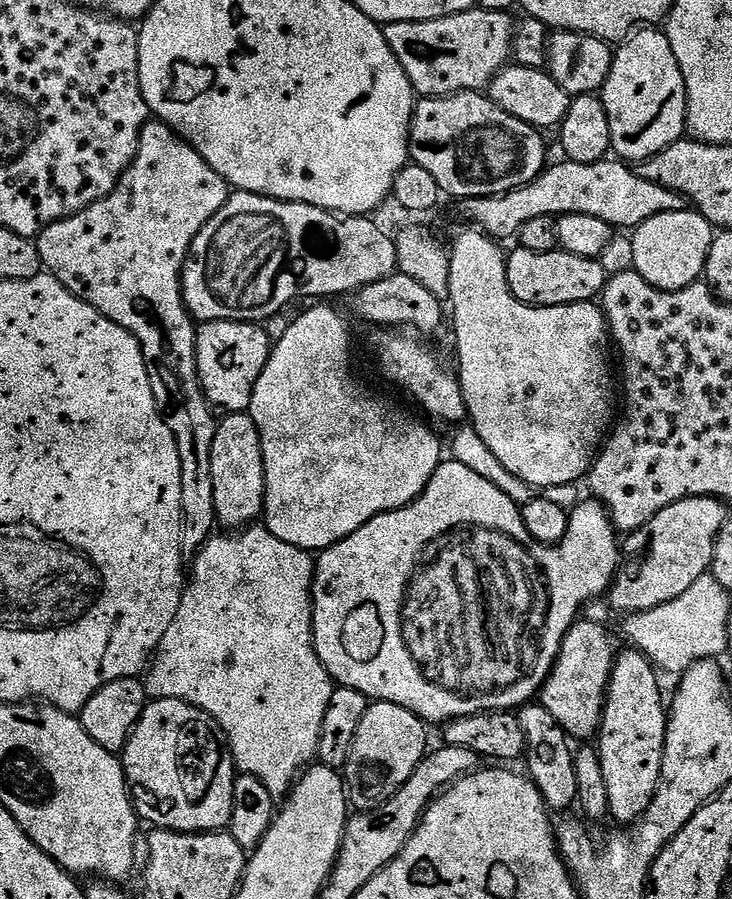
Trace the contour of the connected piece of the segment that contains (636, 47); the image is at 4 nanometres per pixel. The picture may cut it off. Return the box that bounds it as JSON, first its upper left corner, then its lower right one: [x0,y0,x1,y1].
[602,26,688,161]

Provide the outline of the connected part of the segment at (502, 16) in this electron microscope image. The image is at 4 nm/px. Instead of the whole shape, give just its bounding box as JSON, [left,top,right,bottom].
[383,6,514,98]

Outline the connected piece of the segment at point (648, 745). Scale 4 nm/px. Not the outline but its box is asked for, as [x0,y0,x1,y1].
[598,651,668,826]

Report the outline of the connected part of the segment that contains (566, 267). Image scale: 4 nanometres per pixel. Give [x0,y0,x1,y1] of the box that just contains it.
[506,246,609,308]

